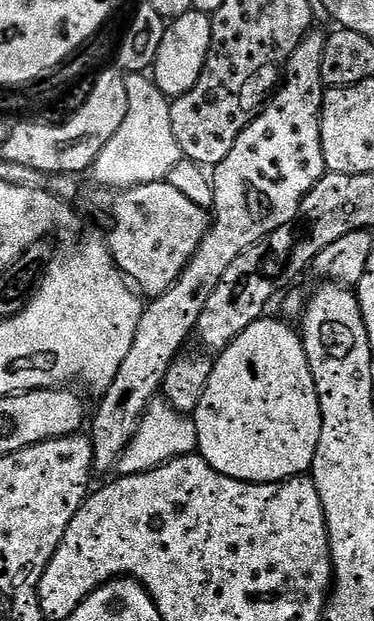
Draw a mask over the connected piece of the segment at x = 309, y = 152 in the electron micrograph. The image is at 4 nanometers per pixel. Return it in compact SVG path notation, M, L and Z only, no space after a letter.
M309 32L302 40L302 44L294 48L284 68L278 89L268 99L264 109L256 115L253 122L238 136L238 140L234 140L234 148L230 148L226 160L222 160L222 164L218 164L211 171L213 186L211 209L214 211L214 217L211 219L208 233L200 242L200 247L196 249L196 255L189 260L180 279L167 292L159 294L143 307L141 320L138 321L138 330L134 335L134 344L131 345L126 360L122 361L122 366L114 376L113 383L110 384L108 390L103 391L101 398L104 399L101 400L96 415L93 418L91 415L90 437L94 452L94 466L97 471L108 469L111 471L116 461L124 455L124 449L130 445L136 429L140 426L140 419L161 393L164 377L170 364L175 358L180 357L185 349L184 341L188 337L190 339L193 337L198 320L202 316L202 308L206 308L206 300L210 300L210 292L218 288L218 280L226 276L226 268L230 268L230 264L234 264L234 260L238 260L238 256L242 256L246 248L258 244L258 240L270 236L270 232L282 228L282 224L293 222L304 197L326 173L320 127L326 89L322 80L322 52L325 35L316 33Z

